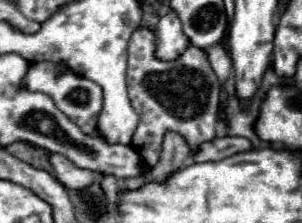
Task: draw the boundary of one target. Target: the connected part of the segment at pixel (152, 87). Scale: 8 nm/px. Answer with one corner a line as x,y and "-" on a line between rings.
139,27
129,39
127,89
135,111
139,113
139,127
133,135
133,147
143,155
149,167
159,159
159,147
165,131
181,133
191,151
199,143
215,137
217,109
219,109
219,81
213,73
205,51
189,45
175,61
161,61
155,55
157,37
151,29

